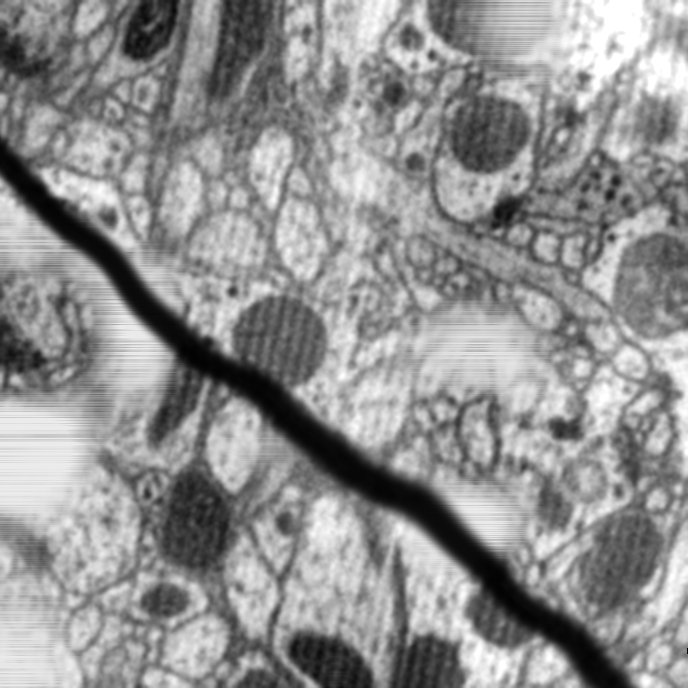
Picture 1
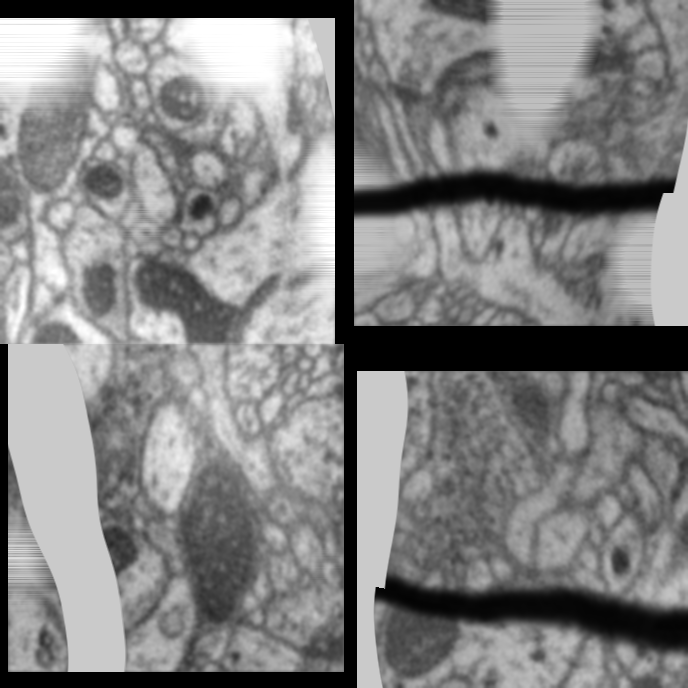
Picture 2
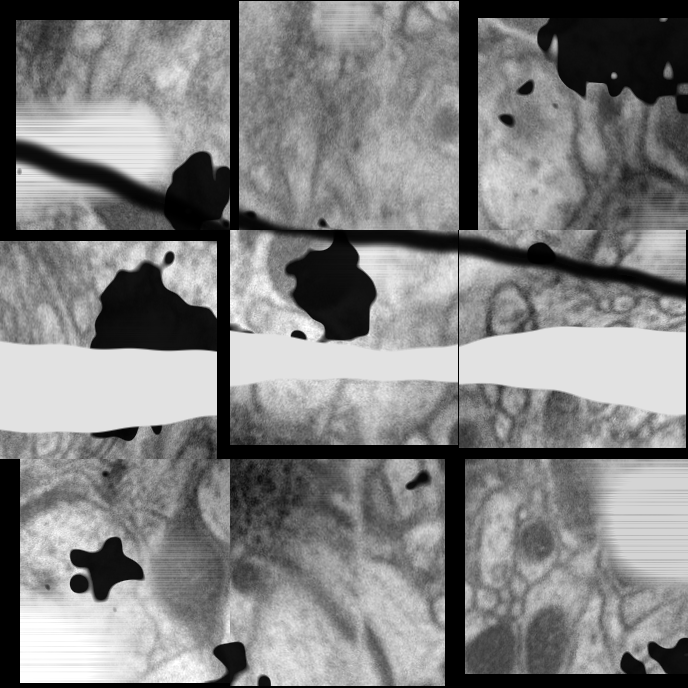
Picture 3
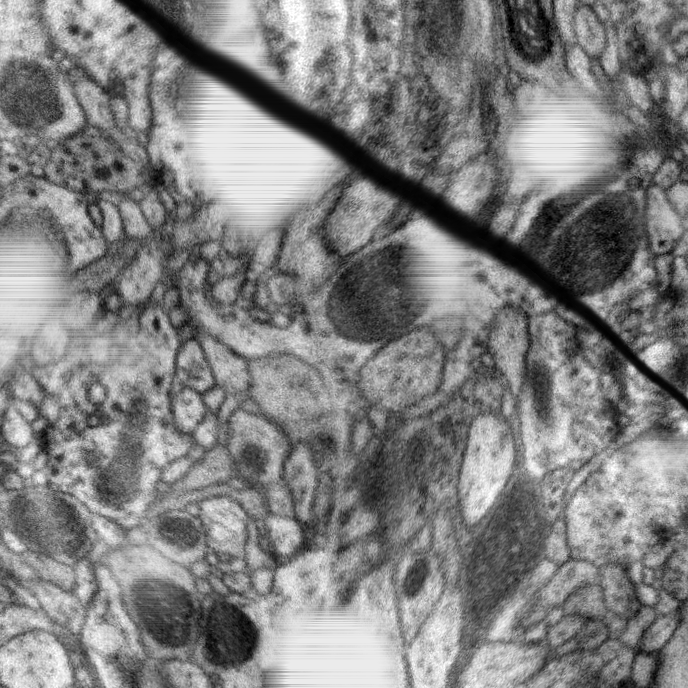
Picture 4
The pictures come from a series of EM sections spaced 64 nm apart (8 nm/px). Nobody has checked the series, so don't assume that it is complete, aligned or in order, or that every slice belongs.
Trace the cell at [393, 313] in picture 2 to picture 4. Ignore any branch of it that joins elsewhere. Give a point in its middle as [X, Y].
[78, 311]

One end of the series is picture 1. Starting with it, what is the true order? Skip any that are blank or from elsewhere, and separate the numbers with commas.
1, 4, 3, 2

